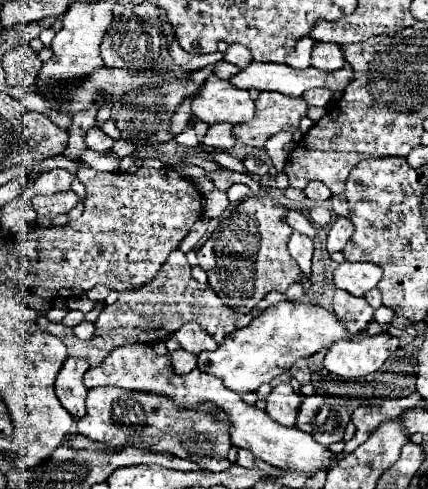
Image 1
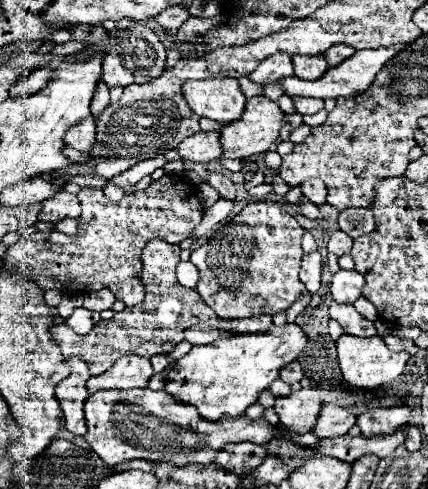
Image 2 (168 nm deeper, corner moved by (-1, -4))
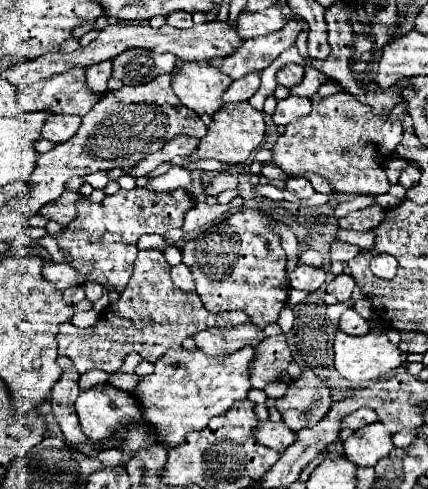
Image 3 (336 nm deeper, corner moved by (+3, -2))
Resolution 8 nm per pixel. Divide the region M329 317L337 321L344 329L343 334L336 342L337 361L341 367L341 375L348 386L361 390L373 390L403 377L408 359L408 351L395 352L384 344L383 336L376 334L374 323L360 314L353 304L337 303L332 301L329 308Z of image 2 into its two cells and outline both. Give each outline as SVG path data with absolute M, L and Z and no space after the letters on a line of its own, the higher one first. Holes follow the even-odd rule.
M333 300L329 308L329 317L344 328L345 334L360 338L376 335L374 323L362 316L353 304L337 303Z
M343 334L336 342L337 361L341 367L341 375L348 386L361 390L373 390L403 377L408 359L411 358L408 351L395 352L384 344L383 336L378 334L373 337L355 337Z

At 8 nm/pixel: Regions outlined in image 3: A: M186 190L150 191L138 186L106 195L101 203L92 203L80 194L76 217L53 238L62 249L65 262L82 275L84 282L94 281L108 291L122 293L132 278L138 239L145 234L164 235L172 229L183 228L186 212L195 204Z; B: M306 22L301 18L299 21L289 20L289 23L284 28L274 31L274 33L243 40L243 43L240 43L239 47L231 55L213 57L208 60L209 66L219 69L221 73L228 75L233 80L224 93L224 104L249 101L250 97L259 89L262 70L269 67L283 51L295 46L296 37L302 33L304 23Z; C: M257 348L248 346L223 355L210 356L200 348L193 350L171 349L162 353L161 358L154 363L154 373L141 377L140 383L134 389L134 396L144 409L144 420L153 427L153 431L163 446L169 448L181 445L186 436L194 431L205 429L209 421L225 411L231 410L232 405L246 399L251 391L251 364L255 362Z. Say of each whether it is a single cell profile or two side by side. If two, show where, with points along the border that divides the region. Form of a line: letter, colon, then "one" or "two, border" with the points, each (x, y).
A: one
B: two, border (261, 70), (250, 70), (233, 80)
C: one

